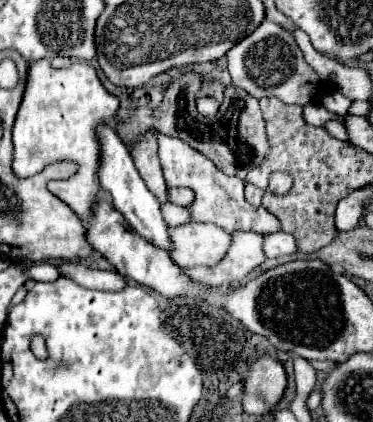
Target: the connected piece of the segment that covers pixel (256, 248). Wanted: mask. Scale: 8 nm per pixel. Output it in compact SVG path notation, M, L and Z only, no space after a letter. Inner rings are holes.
M234 232L232 242L224 258L216 266L196 266L188 270L194 280L202 280L204 284L214 286L230 286L240 282L250 270L264 262L262 252L262 236L256 232Z

